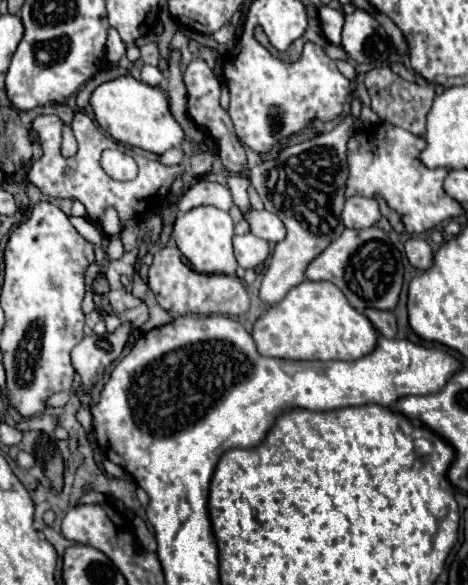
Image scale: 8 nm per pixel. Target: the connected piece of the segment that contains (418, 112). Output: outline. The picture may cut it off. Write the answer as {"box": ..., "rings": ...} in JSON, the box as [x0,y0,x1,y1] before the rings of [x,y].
{"box":[366,66,434,136],"rings":[[[388,66],[374,68],[366,74],[366,88],[372,98],[372,108],[380,116],[380,120],[386,120],[394,126],[406,128],[408,132],[422,136],[426,132],[426,112],[430,112],[430,104],[434,102],[434,88],[430,84],[418,84],[418,82],[408,82],[394,74]]]}

